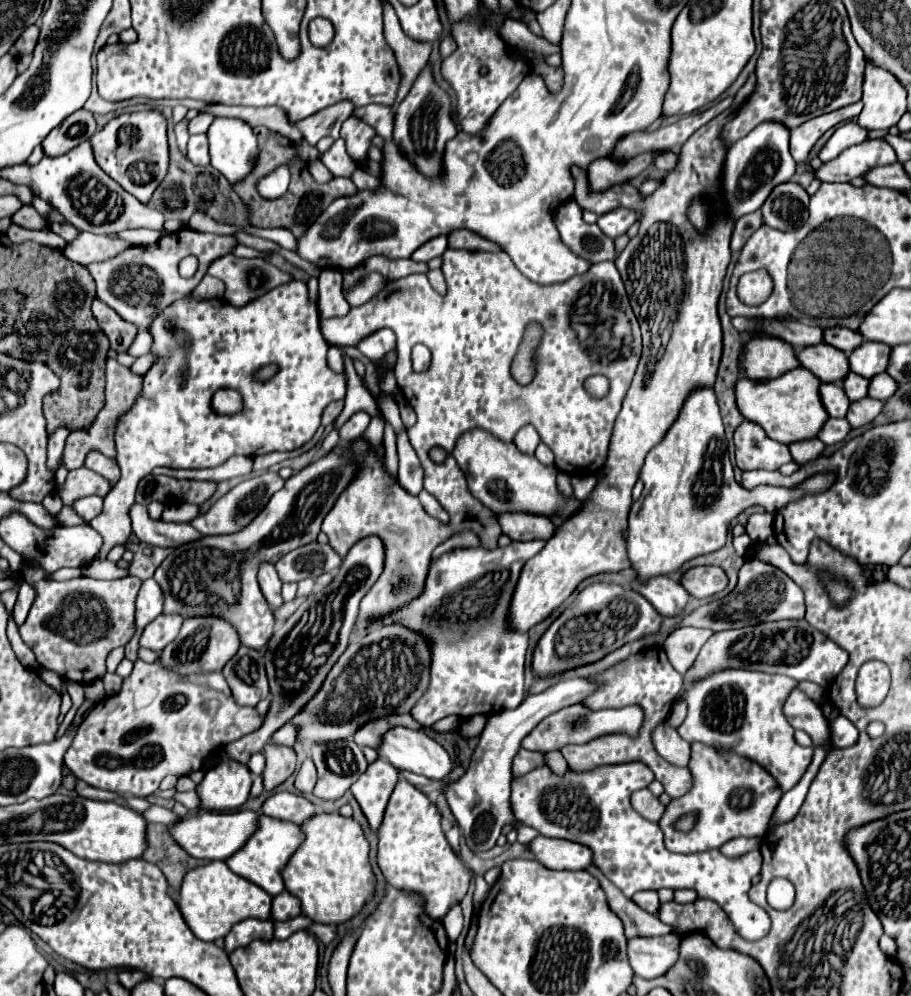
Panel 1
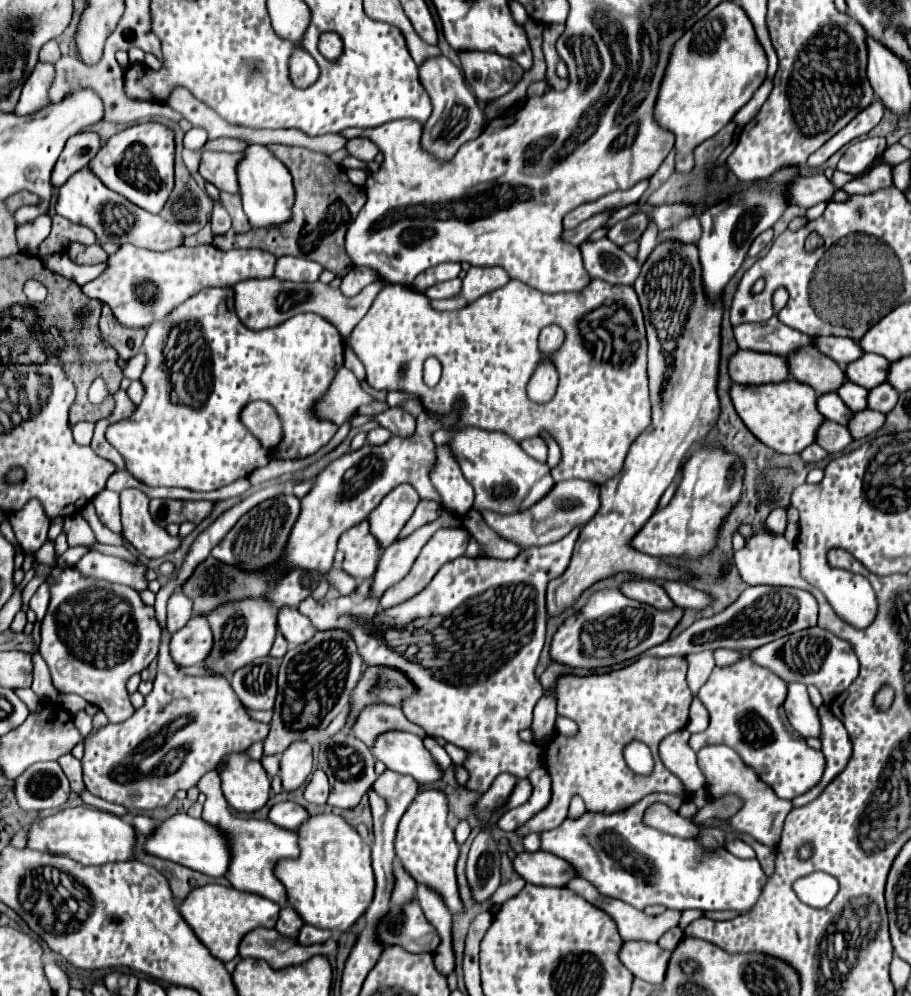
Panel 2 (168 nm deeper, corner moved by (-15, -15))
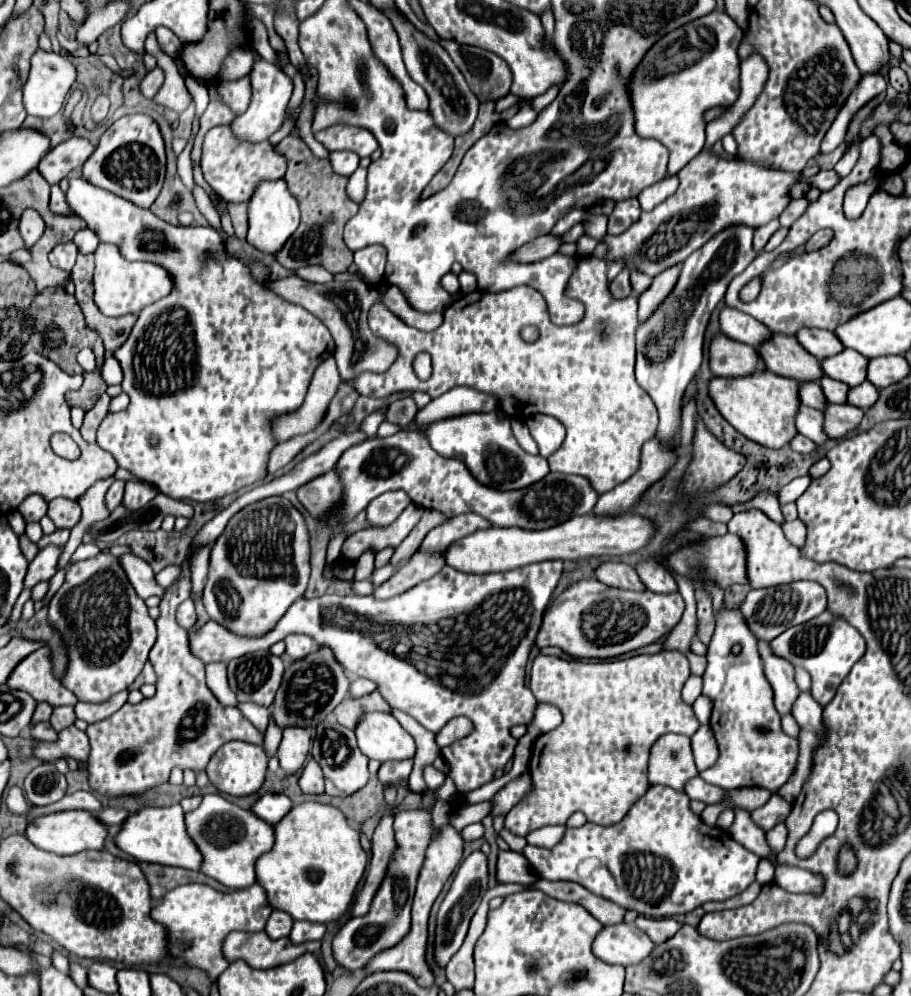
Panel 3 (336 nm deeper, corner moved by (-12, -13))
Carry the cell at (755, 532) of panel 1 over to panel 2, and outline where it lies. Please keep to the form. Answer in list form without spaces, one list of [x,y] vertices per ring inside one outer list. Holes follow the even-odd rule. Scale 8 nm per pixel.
[[[776,507],[776,509],[772,509],[772,513],[768,515],[768,519],[766,519],[766,525],[768,525],[768,529],[770,531],[776,531],[776,533],[784,533],[784,527],[786,527],[786,507]]]

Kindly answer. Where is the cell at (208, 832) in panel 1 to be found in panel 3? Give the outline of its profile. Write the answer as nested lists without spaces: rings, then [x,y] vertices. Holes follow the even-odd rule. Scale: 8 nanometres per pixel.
[[[181,805],[145,807],[139,813],[129,815],[121,827],[121,833],[115,837],[115,843],[137,861],[183,867],[183,869],[191,869],[191,871],[199,871],[201,863],[203,863],[201,851],[197,849],[197,845],[193,845],[187,829],[185,829],[185,813],[183,813]]]

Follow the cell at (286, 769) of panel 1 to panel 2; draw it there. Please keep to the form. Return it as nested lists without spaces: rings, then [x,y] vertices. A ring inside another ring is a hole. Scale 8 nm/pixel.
[[[308,741],[292,743],[280,759],[280,777],[284,791],[298,789],[313,769],[313,749]]]

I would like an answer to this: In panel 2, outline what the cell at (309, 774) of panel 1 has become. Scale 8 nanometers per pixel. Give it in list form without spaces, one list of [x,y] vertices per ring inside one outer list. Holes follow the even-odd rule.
[[[316,769],[310,783],[304,789],[304,799],[308,803],[316,803],[316,805],[326,805],[328,799],[328,779],[324,775],[322,769]]]

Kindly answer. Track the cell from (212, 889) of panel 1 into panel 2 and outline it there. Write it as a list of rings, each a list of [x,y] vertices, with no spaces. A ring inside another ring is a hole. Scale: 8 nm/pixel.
[[[222,885],[196,887],[186,895],[186,899],[178,907],[178,913],[192,927],[196,937],[222,963],[228,963],[230,959],[234,959],[238,955],[238,943],[248,931],[252,931],[256,927],[272,929],[276,925],[278,911],[280,911],[280,905],[266,897],[260,897],[254,893],[244,893],[234,887],[222,887]]]

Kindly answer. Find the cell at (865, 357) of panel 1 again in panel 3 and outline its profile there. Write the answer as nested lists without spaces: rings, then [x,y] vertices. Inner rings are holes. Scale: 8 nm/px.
[[[843,349],[841,353],[821,361],[821,369],[827,377],[843,381],[849,387],[857,387],[867,379],[867,365],[869,359],[853,349]]]

